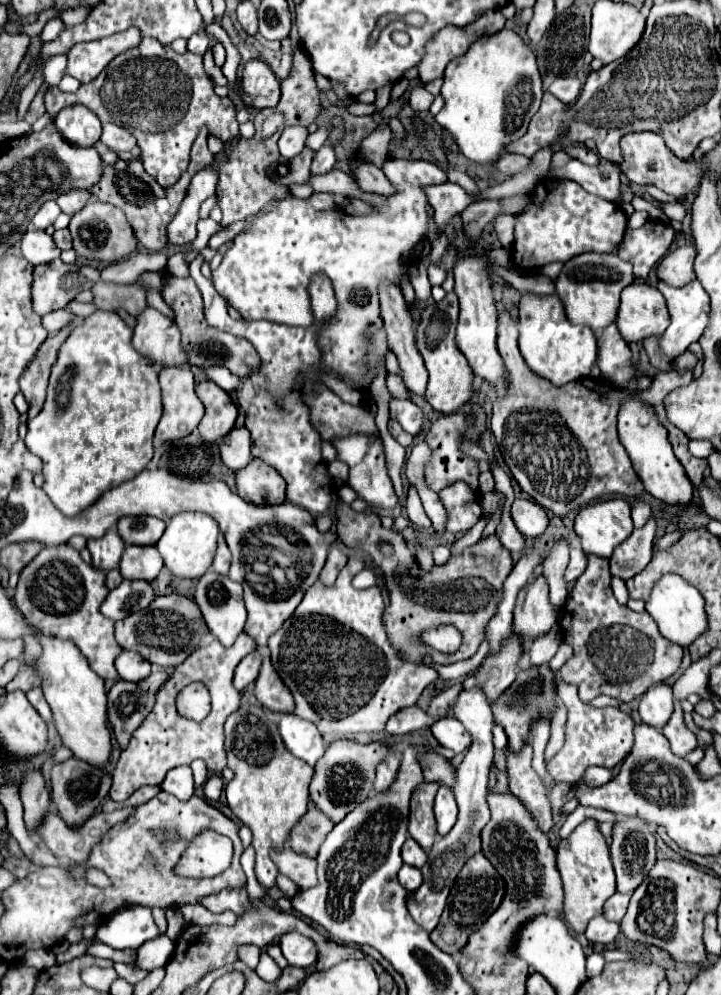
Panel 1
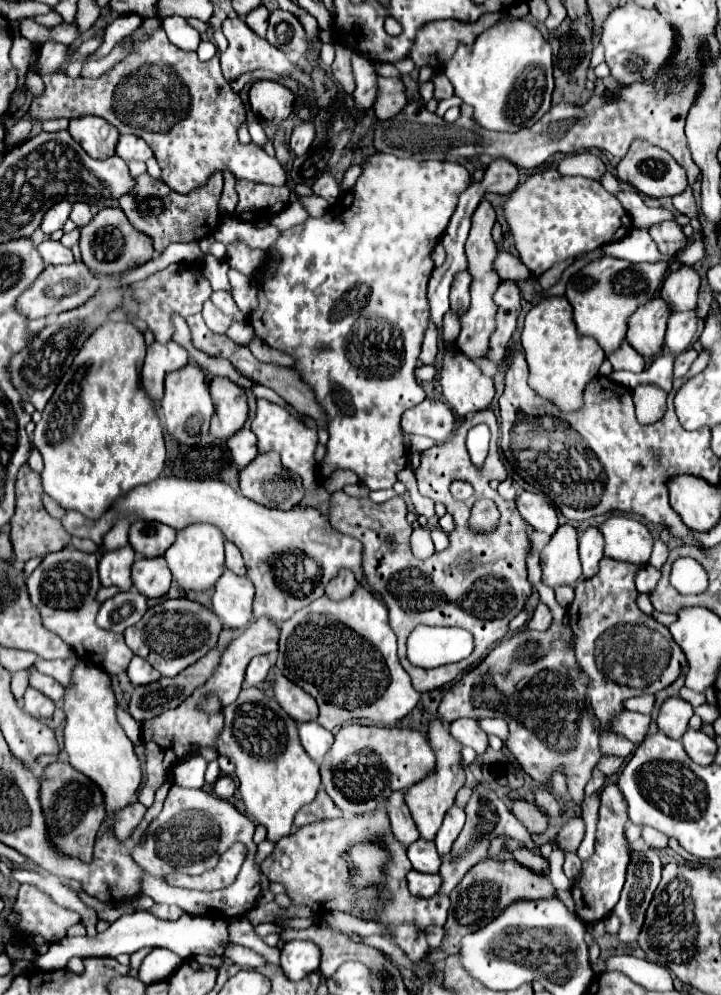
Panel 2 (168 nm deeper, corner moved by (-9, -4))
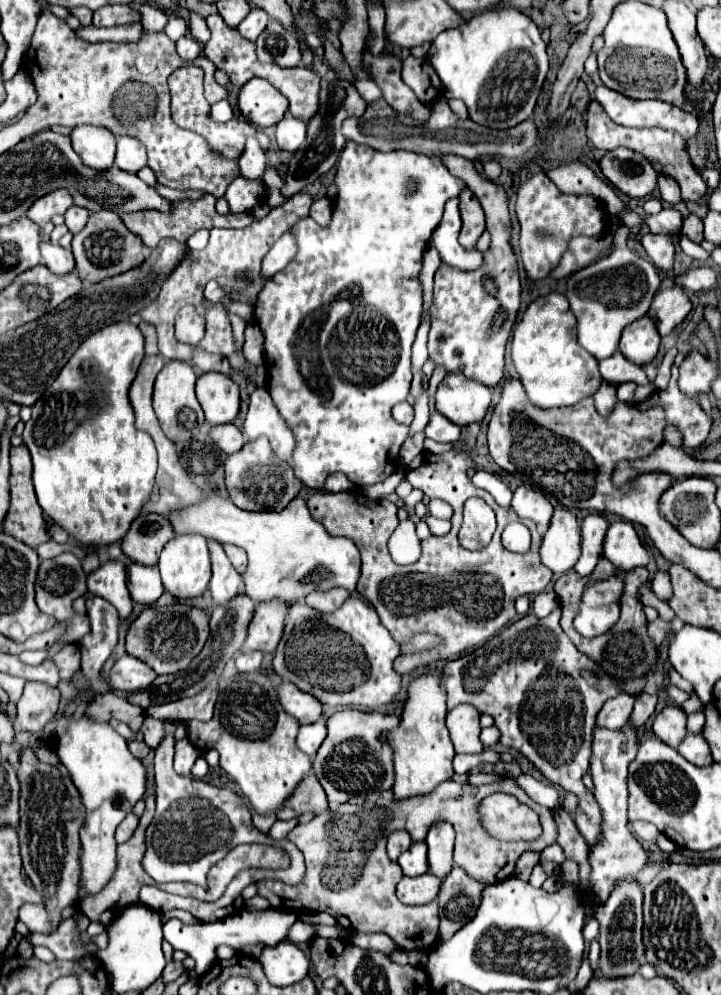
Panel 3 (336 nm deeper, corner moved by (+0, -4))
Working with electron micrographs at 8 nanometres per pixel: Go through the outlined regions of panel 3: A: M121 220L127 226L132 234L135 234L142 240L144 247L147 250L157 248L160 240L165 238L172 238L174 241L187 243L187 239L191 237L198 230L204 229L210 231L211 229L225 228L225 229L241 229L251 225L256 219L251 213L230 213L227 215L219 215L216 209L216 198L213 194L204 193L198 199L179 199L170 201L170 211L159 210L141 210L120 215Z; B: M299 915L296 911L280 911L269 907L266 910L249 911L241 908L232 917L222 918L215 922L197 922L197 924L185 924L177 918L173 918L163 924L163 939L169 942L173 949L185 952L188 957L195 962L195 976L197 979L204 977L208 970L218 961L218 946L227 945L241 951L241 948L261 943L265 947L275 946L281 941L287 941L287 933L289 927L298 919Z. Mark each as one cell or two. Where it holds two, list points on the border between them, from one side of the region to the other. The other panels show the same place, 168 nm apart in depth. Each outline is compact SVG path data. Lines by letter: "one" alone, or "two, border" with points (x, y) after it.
A: one
B: one

